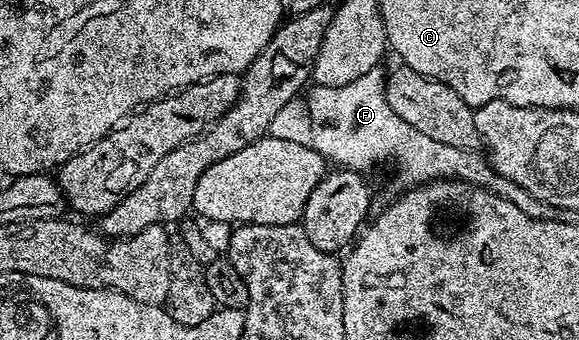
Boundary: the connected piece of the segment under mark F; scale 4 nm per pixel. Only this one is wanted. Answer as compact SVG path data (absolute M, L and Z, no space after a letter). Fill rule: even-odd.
M375 68L370 70L370 74L362 74L362 78L354 78L354 82L346 82L346 86L316 86L311 89L312 93L307 93L314 141L329 140L329 144L322 148L325 157L357 160L360 164L384 164L389 160L397 168L396 177L392 180L393 186L400 188L396 190L427 184L429 180L455 178L488 192L497 192L532 218L561 219L561 208L534 198L534 194L530 194L530 190L522 190L518 182L510 182L510 178L498 174L483 155L479 156L479 151L434 142L434 138L418 134L410 122L402 122L402 118L390 110L390 102L384 93L385 83L385 73Z

